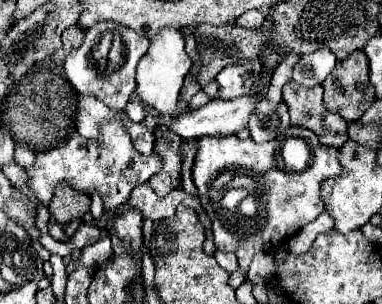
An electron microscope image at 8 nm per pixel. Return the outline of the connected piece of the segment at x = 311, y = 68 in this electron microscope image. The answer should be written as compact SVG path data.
M316 50L312 54L306 54L300 58L300 62L294 66L294 80L304 86L316 86L326 80L326 76L336 66L336 56L328 50Z

